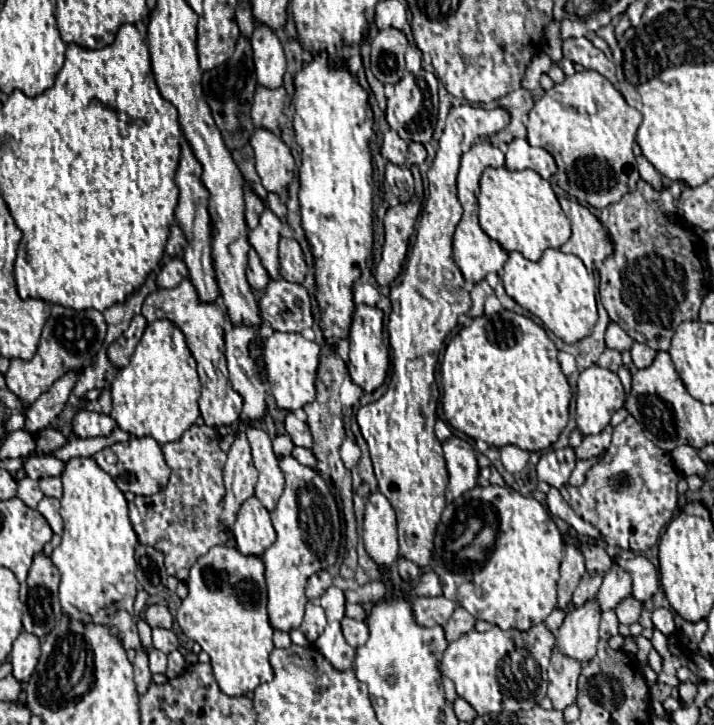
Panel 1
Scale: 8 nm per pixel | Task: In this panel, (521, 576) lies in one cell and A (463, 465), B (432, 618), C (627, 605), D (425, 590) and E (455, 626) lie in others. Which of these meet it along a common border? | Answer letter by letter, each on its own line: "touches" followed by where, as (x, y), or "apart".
A: touches (462, 493)
B: touches (450, 599)
C: apart
D: touches (439, 578)
E: touches (468, 612)

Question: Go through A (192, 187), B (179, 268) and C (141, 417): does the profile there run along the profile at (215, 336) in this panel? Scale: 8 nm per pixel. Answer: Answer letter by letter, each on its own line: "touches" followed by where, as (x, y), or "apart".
A: touches (198, 295)
B: touches (172, 287)
C: touches (190, 352)

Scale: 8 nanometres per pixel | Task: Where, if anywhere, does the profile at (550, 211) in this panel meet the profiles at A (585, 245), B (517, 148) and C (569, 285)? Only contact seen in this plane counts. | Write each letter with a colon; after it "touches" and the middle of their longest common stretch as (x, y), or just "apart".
A: touches (568, 220)
B: touches (527, 168)
C: touches (529, 258)

